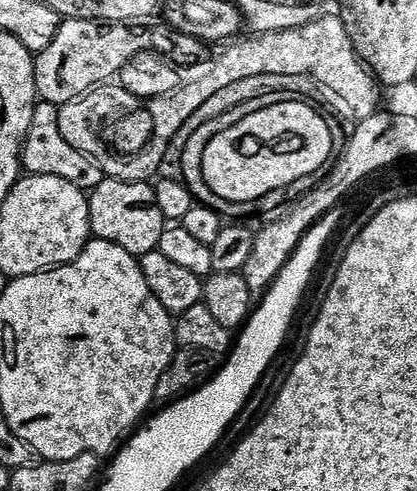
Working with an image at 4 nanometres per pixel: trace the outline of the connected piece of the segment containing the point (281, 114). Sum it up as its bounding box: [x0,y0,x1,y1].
[203,100,335,203]

